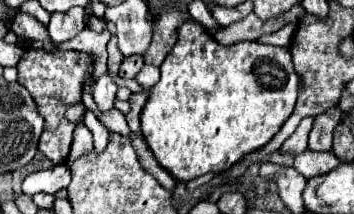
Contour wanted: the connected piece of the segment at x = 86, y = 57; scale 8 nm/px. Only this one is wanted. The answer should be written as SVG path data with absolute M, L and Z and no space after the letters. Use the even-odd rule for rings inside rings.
M26 46L16 68L18 68L18 82L24 84L24 88L32 94L46 122L38 148L54 164L62 164L68 158L72 132L76 128L76 122L70 122L66 118L66 110L74 104L82 104L82 90L84 90L84 84L90 80L90 72L92 72L92 56L86 52L74 52L74 50L46 52L42 48L36 50Z

